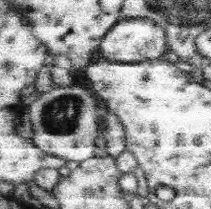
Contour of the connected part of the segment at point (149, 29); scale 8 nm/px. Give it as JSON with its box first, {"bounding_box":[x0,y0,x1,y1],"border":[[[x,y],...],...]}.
{"bounding_box":[101,18,168,63],"border":[[[149,18],[121,19],[101,46],[102,57],[122,63],[153,61],[168,52],[168,32]]]}

